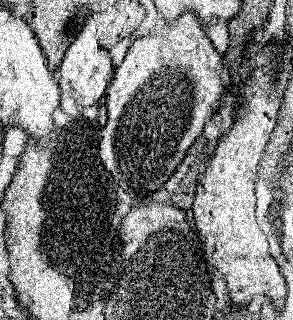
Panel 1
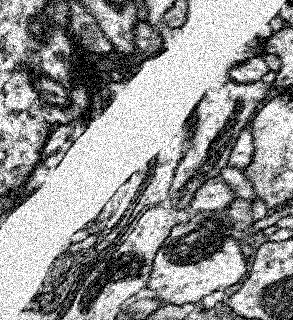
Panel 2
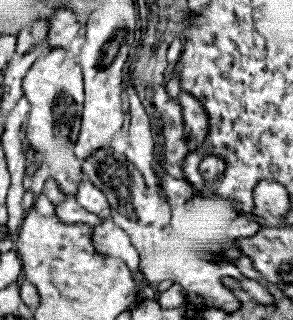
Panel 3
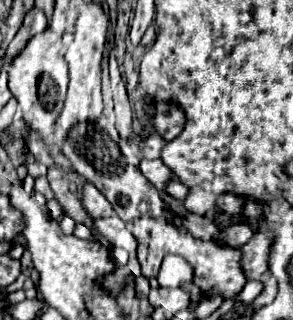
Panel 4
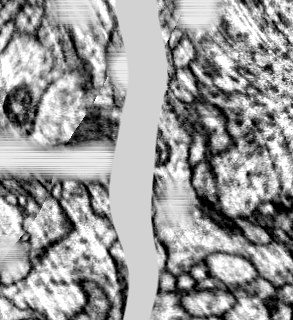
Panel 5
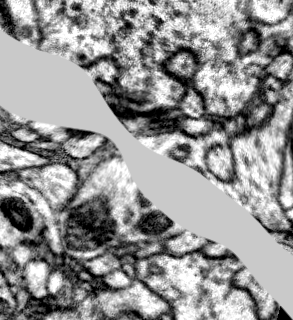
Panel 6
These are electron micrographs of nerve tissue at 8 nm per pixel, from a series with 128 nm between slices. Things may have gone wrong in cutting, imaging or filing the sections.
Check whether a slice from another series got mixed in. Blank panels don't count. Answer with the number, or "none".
1

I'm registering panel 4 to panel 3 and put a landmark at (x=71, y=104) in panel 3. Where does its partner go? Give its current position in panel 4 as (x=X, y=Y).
(x=57, y=98)

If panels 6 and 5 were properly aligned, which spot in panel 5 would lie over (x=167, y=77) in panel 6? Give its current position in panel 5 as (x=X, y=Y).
(x=251, y=119)

